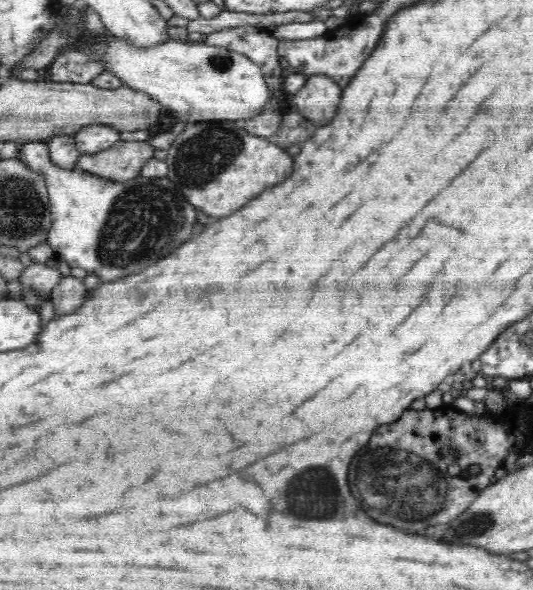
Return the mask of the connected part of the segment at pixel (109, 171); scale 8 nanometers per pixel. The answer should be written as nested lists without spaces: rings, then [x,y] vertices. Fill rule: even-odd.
[[[119,141],[96,154],[80,155],[74,169],[114,182],[126,182],[141,174],[142,167],[154,156],[155,149],[147,141]]]

